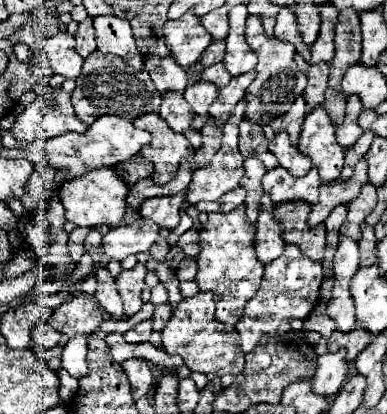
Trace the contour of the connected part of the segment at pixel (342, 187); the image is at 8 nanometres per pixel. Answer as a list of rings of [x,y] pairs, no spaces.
[[[361,159],[355,165],[355,173],[349,181],[321,185],[321,197],[313,205],[311,215],[307,219],[309,227],[321,225],[337,205],[349,205],[351,201],[355,201],[365,183],[367,183],[367,159]]]

